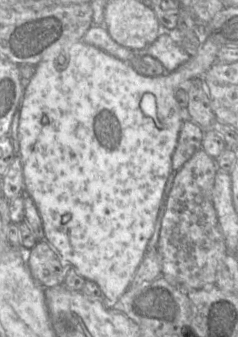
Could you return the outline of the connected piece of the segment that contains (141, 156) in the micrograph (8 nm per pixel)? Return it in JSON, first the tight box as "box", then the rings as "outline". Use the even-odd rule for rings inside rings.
{"box":[19,38,219,307],"outline":[[[207,38],[199,47],[197,53],[181,64],[176,70],[166,72],[157,77],[147,77],[138,74],[129,62],[117,59],[104,51],[83,41],[74,43],[65,56],[57,59],[42,60],[36,67],[36,72],[22,100],[19,125],[20,157],[23,164],[25,194],[34,201],[42,218],[45,239],[67,260],[75,271],[86,280],[94,281],[101,289],[104,305],[112,307],[124,292],[130,287],[136,270],[147,252],[160,203],[167,179],[172,172],[172,155],[178,142],[180,129],[185,120],[189,120],[186,110],[182,109],[176,100],[175,93],[179,86],[187,80],[202,78],[217,61],[219,46]]]}

